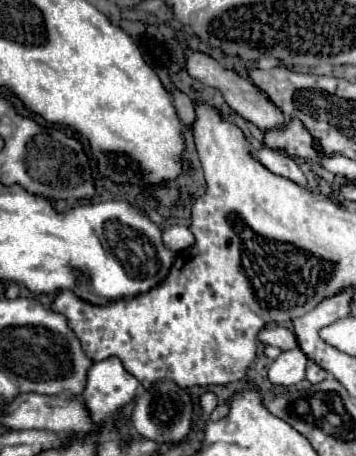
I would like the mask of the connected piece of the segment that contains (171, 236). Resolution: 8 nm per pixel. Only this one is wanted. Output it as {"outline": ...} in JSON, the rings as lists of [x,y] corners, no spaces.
{"outline":[[[168,226],[164,228],[164,244],[170,248],[170,250],[186,250],[194,244],[194,234],[186,228],[186,226]]]}

